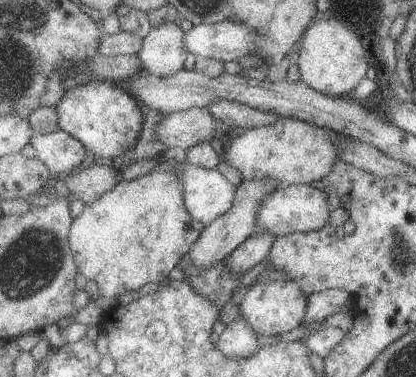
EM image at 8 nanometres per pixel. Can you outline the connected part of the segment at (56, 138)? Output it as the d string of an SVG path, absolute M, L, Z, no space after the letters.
M63 130L37 134L31 144L37 151L37 157L45 162L54 176L57 176L57 173L71 173L83 161L87 161L85 147L75 136Z

